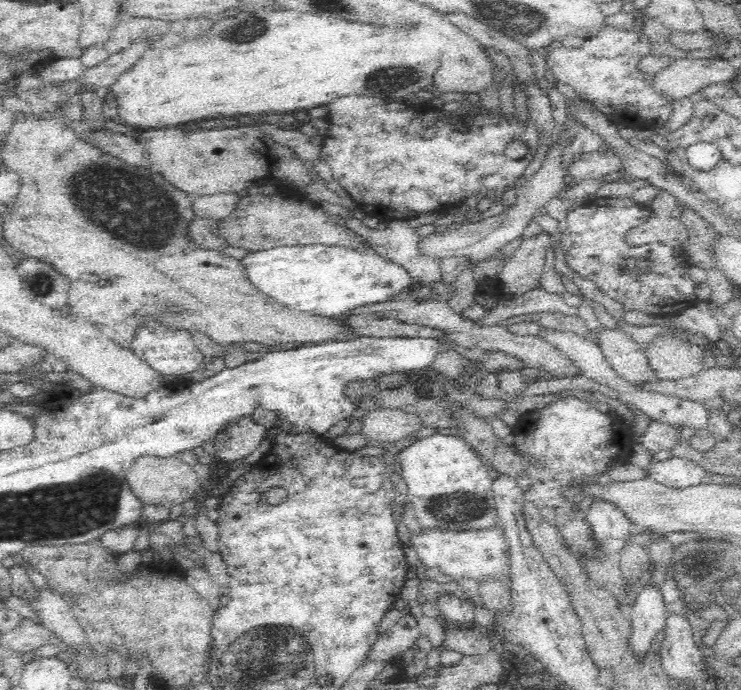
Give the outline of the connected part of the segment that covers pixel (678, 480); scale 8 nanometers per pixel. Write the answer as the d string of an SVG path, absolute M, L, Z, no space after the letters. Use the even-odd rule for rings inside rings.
M672 457L654 461L645 472L650 479L681 489L696 486L706 480L706 470L686 458Z

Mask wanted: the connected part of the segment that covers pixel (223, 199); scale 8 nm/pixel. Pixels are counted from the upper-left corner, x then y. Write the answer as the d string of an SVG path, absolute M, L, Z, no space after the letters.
M221 193L213 196L194 197L193 210L195 216L222 222L236 211L241 202L235 193Z

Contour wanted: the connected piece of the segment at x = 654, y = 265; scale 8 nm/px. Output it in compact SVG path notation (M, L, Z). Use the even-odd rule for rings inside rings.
M632 196L598 198L572 210L567 215L567 230L572 240L568 264L572 262L569 266L572 270L576 270L582 278L592 280L619 303L624 312L637 310L660 317L681 315L700 302L696 296L696 282L686 273L692 263L685 258L684 248L662 243L634 247L626 241L627 233L632 228L645 224L652 216L652 210L638 204ZM584 260L590 264L596 262L596 276L592 276L592 272L586 272L584 276ZM638 260L645 261L647 266L637 270L627 268L629 261Z

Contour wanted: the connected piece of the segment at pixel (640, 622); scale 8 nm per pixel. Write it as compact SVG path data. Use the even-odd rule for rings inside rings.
M646 584L636 594L630 620L632 625L630 645L639 658L651 652L653 640L665 628L667 613L666 604L658 586Z

